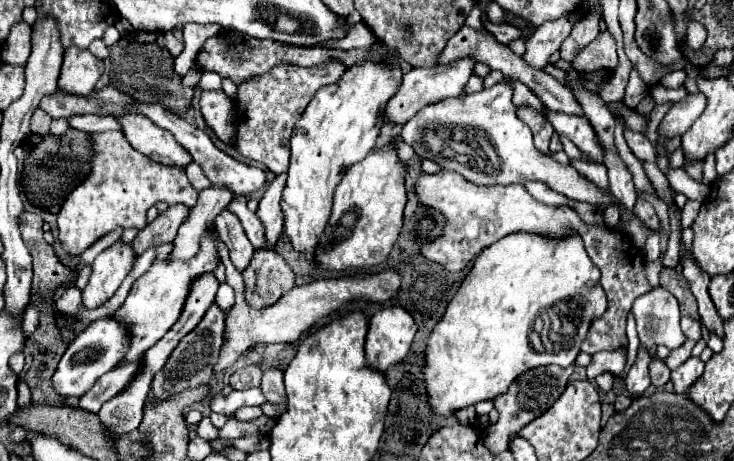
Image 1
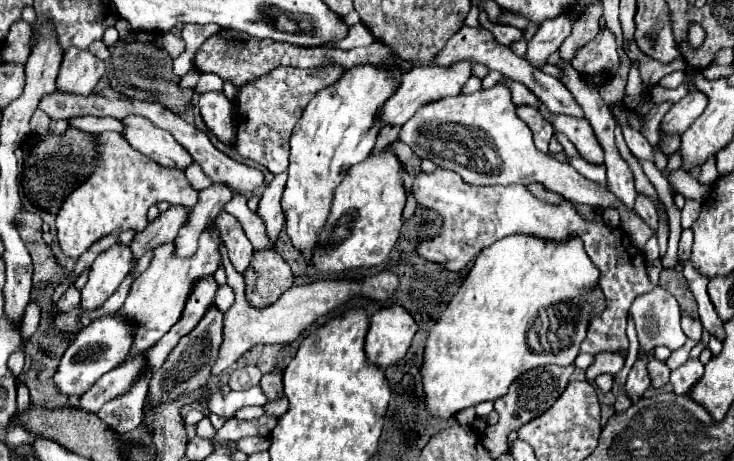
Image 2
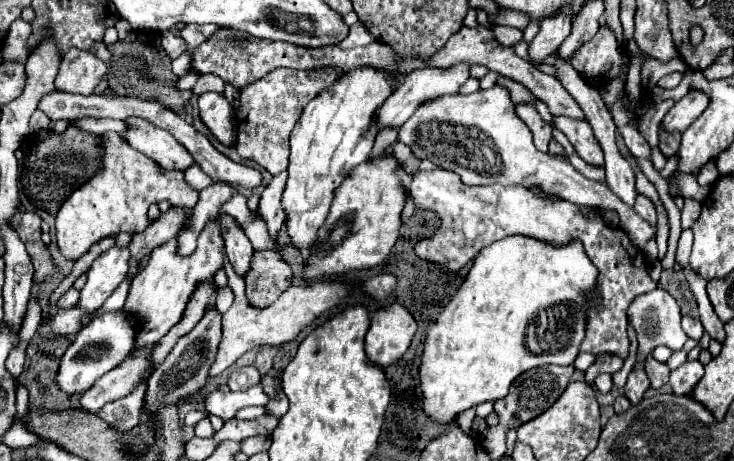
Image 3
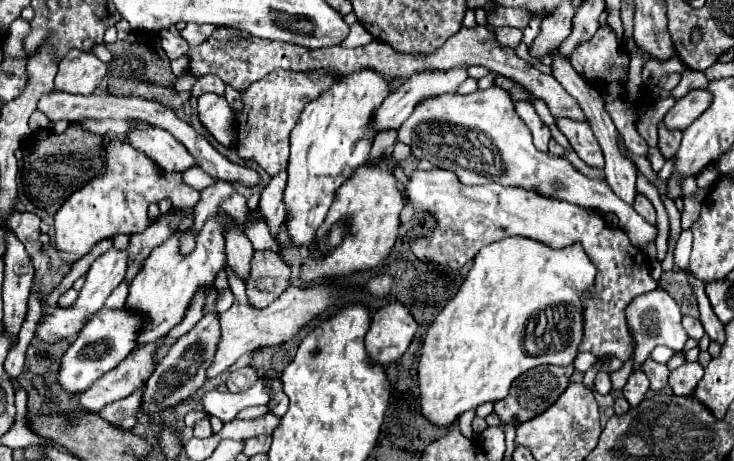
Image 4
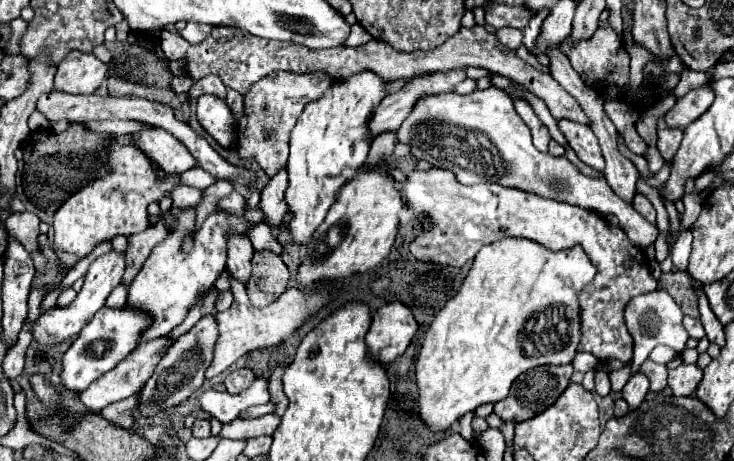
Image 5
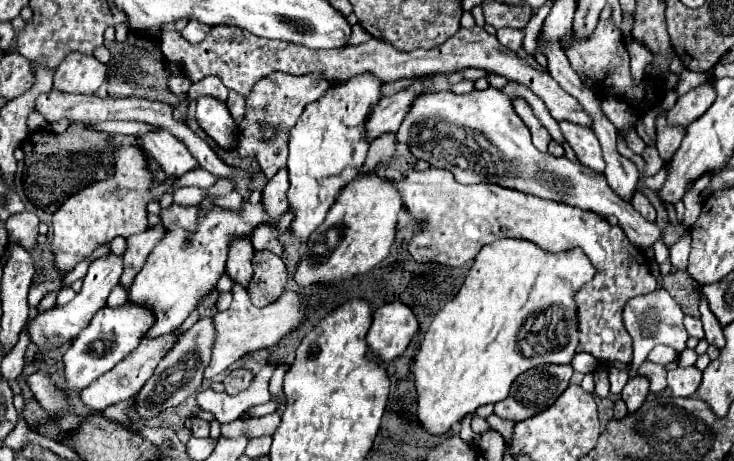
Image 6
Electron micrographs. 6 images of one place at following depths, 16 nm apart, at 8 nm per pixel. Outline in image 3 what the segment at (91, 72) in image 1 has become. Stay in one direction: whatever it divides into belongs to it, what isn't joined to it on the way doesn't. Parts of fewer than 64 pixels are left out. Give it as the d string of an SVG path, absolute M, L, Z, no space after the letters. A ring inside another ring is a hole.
M72 48L62 62L56 76L56 90L70 94L92 94L106 74L106 64L92 52Z

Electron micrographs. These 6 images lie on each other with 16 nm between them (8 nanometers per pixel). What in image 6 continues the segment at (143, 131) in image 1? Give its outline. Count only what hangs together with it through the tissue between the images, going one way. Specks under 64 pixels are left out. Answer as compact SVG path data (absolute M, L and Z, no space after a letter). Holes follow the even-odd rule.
M168 130L166 132L148 132L140 136L142 148L152 154L154 160L160 162L166 176L180 178L182 174L198 168L198 160L188 152L186 144L176 140Z

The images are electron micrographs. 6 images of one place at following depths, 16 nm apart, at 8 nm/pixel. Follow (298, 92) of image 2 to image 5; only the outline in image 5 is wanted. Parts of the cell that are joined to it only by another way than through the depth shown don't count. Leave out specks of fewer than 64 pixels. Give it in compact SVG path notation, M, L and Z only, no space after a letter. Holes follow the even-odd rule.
M272 72L266 78L258 80L244 96L246 108L238 126L238 152L254 152L256 162L268 174L268 178L272 178L278 170L286 168L290 130L294 128L304 106L318 100L330 86L332 80L328 80L320 72L300 76L294 76L292 72ZM266 132L270 132L272 136L266 138Z

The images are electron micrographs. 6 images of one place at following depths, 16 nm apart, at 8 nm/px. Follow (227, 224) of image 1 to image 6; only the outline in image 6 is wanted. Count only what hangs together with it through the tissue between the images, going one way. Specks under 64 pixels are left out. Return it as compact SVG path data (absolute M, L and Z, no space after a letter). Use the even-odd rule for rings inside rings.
M240 238L230 246L226 274L232 282L238 282L242 288L248 288L252 278L252 254L254 248L248 238Z

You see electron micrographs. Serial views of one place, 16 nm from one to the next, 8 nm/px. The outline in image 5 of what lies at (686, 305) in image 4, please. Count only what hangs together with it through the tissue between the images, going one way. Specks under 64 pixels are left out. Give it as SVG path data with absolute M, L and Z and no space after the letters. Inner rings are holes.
M668 272L668 274L662 274L660 280L658 280L658 286L664 288L682 308L684 314L692 316L692 318L698 318L698 294L694 290L694 284L692 284L692 278L688 276L688 272Z

